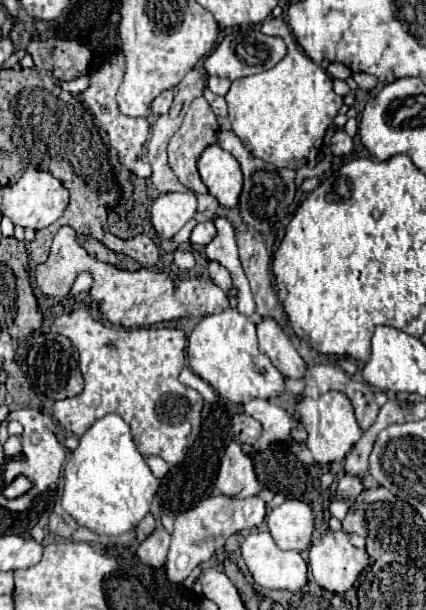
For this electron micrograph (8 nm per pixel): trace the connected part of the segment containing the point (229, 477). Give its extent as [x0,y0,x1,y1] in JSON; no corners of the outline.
[216,440,262,498]

